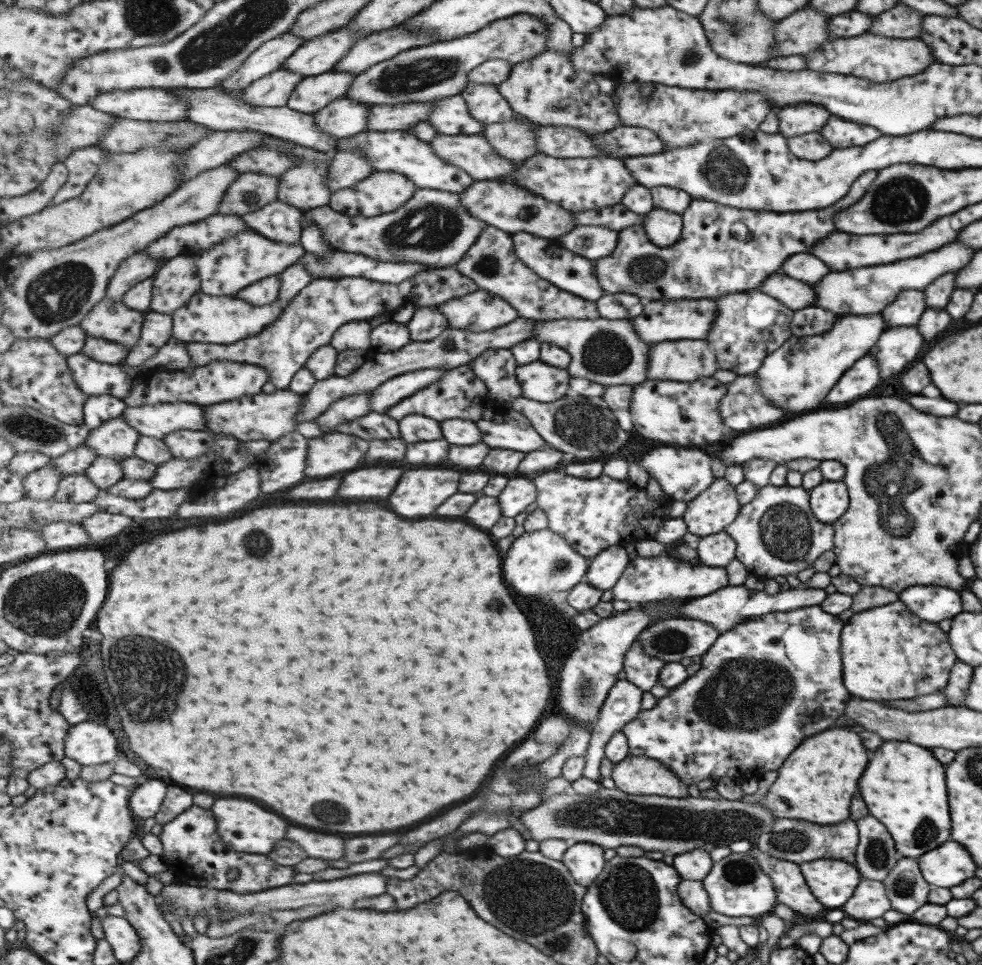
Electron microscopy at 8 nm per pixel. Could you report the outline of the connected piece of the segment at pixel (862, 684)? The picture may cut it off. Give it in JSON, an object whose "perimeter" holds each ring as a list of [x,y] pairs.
{"perimeter":[[[899,600],[887,606],[853,614],[841,630],[839,654],[843,664],[843,686],[849,690],[849,694],[859,696],[863,700],[913,698],[921,694],[942,692],[948,681],[951,667],[958,661],[947,642],[947,633],[941,631],[936,623],[917,620],[914,614],[905,610],[905,606]]]}

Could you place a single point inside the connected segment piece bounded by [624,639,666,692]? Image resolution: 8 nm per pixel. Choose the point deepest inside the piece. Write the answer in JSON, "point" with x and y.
{"point":[641,669]}

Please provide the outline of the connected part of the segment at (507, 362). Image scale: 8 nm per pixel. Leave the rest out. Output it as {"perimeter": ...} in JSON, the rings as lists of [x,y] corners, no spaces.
{"perimeter":[[[487,350],[475,360],[473,370],[489,386],[493,398],[513,402],[515,398],[523,397],[517,380],[517,362],[511,350]]]}

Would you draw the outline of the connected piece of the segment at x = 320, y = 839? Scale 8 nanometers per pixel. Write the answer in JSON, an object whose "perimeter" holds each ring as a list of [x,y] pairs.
{"perimeter":[[[289,828],[287,834],[289,840],[299,842],[309,856],[313,858],[325,858],[325,860],[339,860],[345,854],[345,838],[333,836],[333,834],[319,834],[319,832],[309,832],[303,828]]]}

